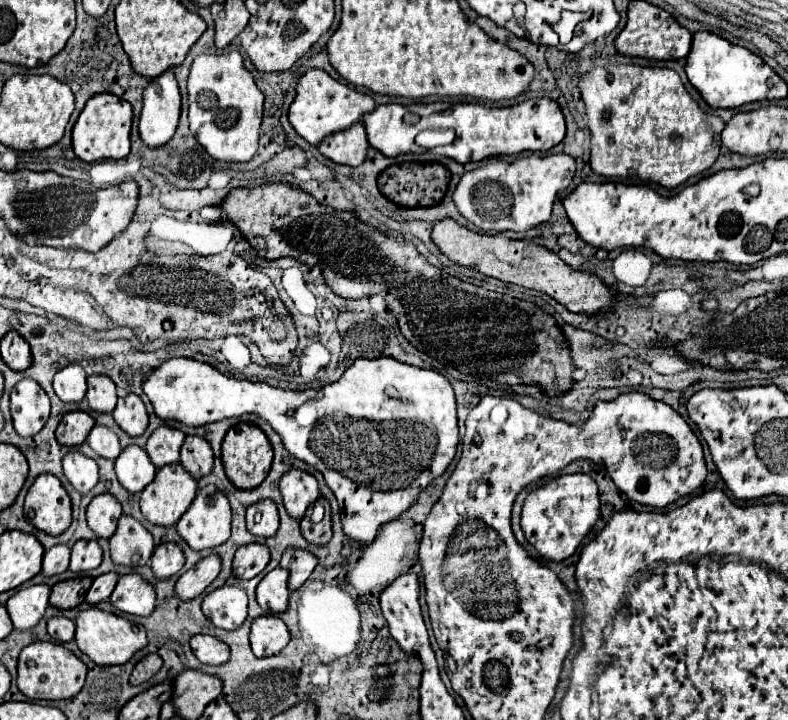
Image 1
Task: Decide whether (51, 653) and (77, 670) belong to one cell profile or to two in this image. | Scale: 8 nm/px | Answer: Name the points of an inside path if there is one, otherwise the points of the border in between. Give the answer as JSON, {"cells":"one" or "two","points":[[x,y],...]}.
{"cells":"one","points":[[59,655]]}

